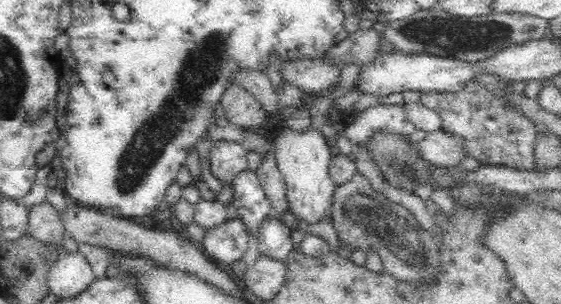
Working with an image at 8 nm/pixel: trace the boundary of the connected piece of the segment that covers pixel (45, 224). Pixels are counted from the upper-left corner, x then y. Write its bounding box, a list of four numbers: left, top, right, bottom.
[27,200,66,246]

